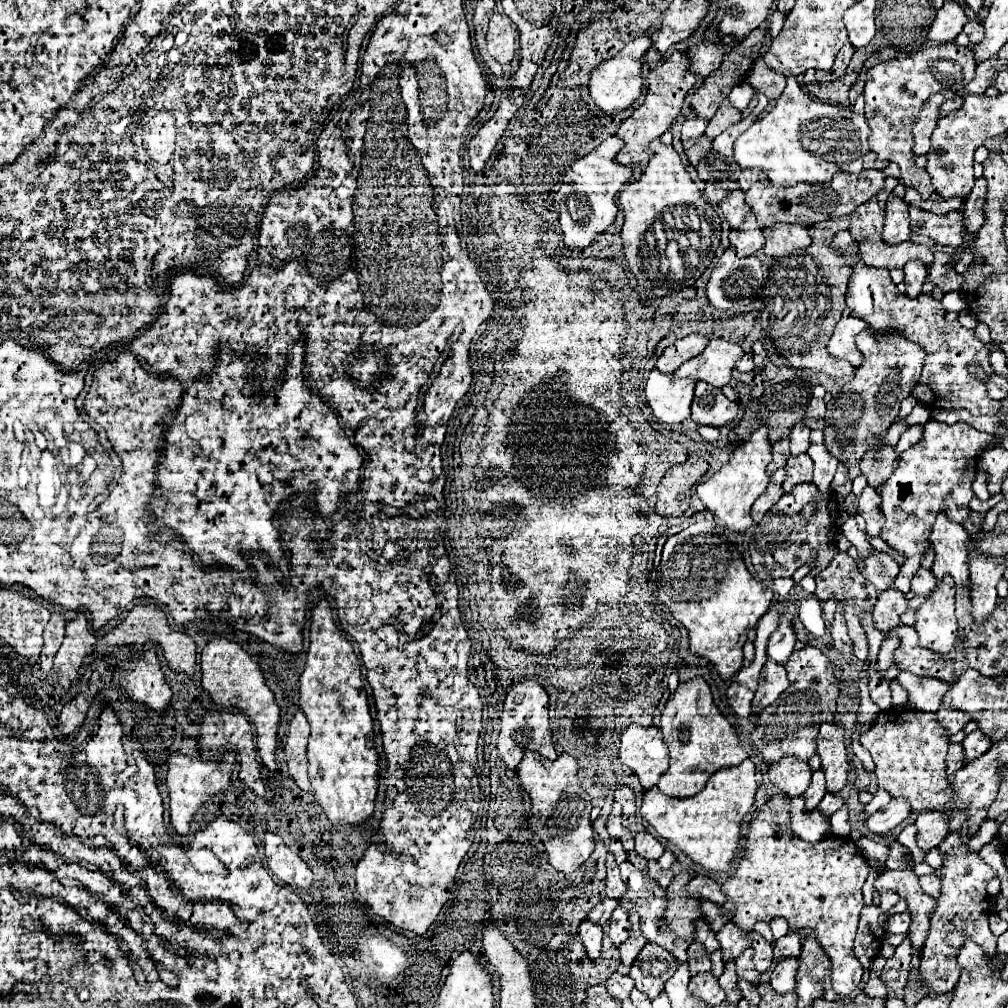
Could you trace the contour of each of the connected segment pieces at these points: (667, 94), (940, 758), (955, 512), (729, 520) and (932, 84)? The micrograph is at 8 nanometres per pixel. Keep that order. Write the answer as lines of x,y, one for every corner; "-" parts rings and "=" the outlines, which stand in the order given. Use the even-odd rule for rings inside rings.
674,51
670,59
666,59
662,65
652,69
648,75
648,93
644,97
644,103
638,109
634,109
634,113
616,131
616,135
624,141
624,147
620,149
614,161
628,167
648,161
652,157
652,151
648,149
648,145
672,125
694,83
696,83
696,77
688,71
688,57
678,51
=
890,709
882,711
872,727
860,735
860,743
866,751
870,751
874,763
876,763
876,779
878,787
886,789
892,797
904,797
910,805
912,811
922,813
922,811
934,811
934,809
944,809
944,805
950,803
952,793
946,781
946,751
948,751
948,735
946,731
936,723
936,713
924,713
924,711
914,711
914,709
=
928,421
924,425
922,439
900,455
894,473
880,485
880,511
884,515
880,537
886,541
888,547
904,555
900,573
894,579
896,589
908,591
910,577
920,567
926,551
932,547
930,533
938,515
948,515
950,521
960,525
970,521
972,509
968,503
972,499
972,481
976,479
978,455
986,447
996,445
1000,445
998,437
976,431
968,423
960,421
954,425
946,425
940,421
=
760,427
752,433
752,437
738,447
732,455
730,461
714,473
710,479
702,481
696,485
696,495
702,499
706,509
714,515
714,519
724,525
728,531
746,531
752,525
750,517
750,507
754,505
754,499
764,493
764,487
768,485
768,475
766,475
766,465
770,463
770,441
768,441
768,429
=
944,43
944,45
924,47
916,51
914,57
882,61
876,67
872,67
866,75
864,115
870,125
870,137
868,137
870,151
874,151
878,159
898,163
902,171
900,175
902,183
908,187
916,187
922,199
928,199
934,189
932,189
928,171
916,167
914,163
912,121
920,113
922,103
932,93
942,93
942,91
958,93
974,77
974,69
976,69
976,61
972,59
970,47
960,47
956,43

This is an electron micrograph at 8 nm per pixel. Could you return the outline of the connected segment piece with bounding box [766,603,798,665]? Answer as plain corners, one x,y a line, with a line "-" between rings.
790,603
788,605
788,611
780,617
780,625
778,629
770,635
768,639
768,647
766,647
766,657
784,665
788,661
788,655
794,651
794,643
796,643
796,637
792,633
792,619
798,611
798,605
796,603

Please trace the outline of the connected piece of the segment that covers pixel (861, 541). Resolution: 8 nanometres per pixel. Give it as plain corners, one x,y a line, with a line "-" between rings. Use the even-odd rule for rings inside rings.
848,517
840,529
842,529
842,535
858,549
858,555
868,555
872,551
870,543
866,541
866,533
858,529
858,523
854,517

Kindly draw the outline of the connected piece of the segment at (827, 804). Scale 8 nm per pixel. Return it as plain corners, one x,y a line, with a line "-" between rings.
824,795
824,799
820,801
820,811
828,817
832,817
840,807
842,807
842,797
840,795

